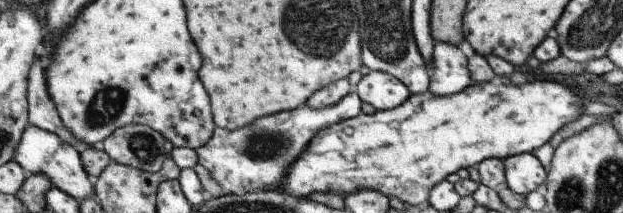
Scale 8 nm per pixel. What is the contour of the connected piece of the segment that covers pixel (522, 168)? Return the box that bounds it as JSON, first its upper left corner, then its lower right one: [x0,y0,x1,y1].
[504,152,548,195]

